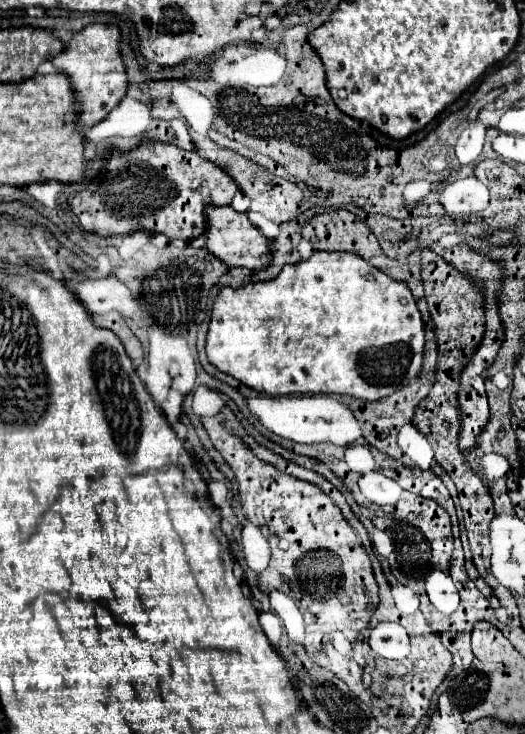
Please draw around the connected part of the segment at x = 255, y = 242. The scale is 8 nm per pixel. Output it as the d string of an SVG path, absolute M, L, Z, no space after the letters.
M217 206L205 210L207 220L207 252L225 262L229 268L249 268L249 270L265 270L269 266L269 242L261 236L261 232L247 220L247 214L235 212L231 206Z

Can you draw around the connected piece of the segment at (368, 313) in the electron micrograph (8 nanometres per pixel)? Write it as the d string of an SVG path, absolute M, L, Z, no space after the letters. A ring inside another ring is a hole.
M315 252L309 260L285 266L277 278L267 280L267 282L257 282L257 284L247 284L245 288L221 288L213 302L213 312L211 312L211 322L207 330L207 358L209 362L237 378L241 384L269 394L269 396L285 396L285 394L347 394L355 396L361 400L379 400L385 398L393 392L397 392L401 386L407 384L413 376L417 376L423 360L423 344L425 344L425 330L421 322L421 314L417 310L417 304L413 300L413 294L409 288L401 282L391 280L385 276L381 270L369 268L361 256L351 254L351 252Z

